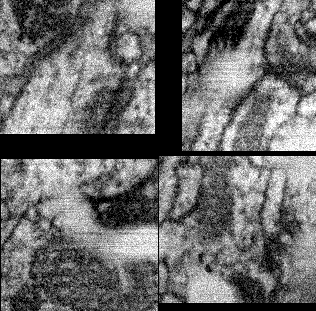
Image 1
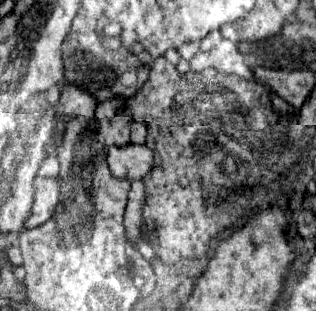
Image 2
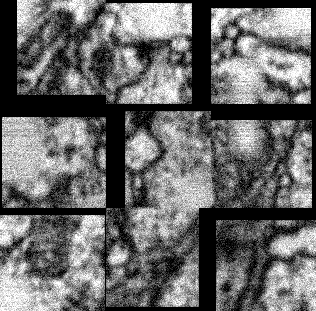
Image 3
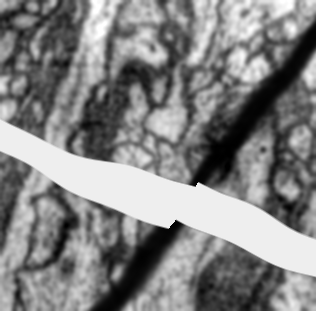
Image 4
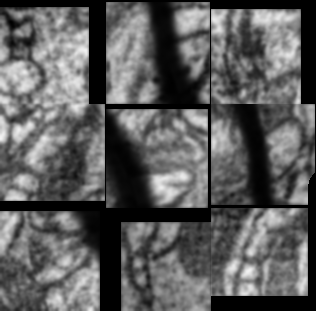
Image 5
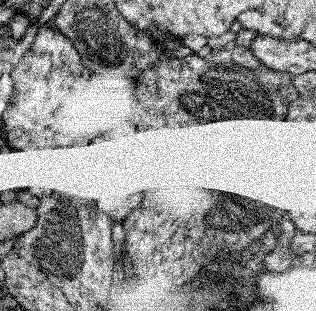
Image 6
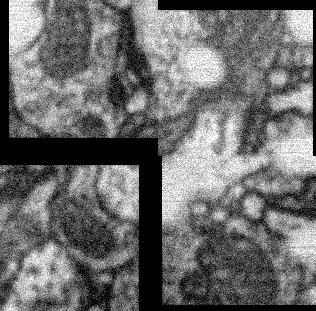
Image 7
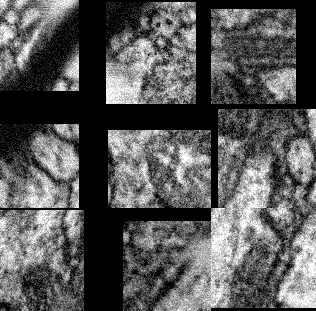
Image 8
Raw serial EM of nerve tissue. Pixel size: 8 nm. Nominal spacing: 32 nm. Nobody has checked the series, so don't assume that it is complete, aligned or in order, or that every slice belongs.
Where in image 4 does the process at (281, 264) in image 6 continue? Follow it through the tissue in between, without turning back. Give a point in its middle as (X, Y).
(285, 184)

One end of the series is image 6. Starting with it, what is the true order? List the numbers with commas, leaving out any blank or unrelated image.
6, 3, 7, 5, 2, 1, 8, 4

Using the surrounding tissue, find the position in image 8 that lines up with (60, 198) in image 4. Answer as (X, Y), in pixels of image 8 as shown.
(4, 172)

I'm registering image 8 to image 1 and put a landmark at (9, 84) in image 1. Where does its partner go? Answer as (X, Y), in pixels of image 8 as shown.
(172, 260)

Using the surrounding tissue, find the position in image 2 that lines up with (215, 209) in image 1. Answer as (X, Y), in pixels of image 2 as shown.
(75, 219)

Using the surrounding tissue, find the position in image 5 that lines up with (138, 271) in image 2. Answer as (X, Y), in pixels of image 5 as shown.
(240, 83)

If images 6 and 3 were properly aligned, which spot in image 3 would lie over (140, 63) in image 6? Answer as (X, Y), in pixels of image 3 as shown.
(125, 78)

